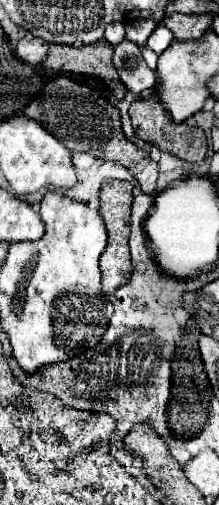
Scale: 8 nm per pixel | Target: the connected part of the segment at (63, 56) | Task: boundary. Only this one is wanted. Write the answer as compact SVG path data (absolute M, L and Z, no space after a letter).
M98 40L90 46L72 48L72 46L50 46L46 60L42 62L46 68L74 72L74 74L90 74L98 76L106 82L112 92L126 90L118 78L118 72L112 68L112 46L106 40Z

